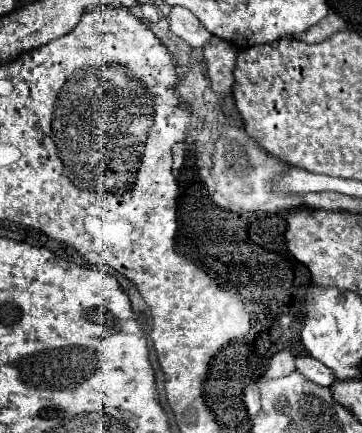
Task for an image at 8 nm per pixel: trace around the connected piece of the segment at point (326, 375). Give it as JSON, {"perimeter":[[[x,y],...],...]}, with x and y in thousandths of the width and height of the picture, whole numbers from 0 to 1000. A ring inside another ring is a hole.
{"perimeter":[[[820,824],[820,834],[815,834],[815,843],[820,843],[820,852],[848,871],[848,875],[859,875],[865,885],[876,885],[876,889],[892,889],[892,894],[909,894],[914,885],[920,885],[920,852],[909,852],[903,843],[892,843],[887,834],[876,834],[876,829],[865,829],[865,824]]]}

